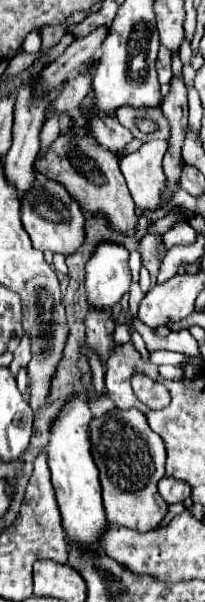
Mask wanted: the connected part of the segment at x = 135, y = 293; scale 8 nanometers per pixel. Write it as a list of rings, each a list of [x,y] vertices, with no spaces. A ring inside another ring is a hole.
[[[132,281],[132,285],[130,285],[130,315],[132,315],[132,319],[136,319],[136,311],[138,311],[136,307],[140,305],[142,297],[144,297],[144,291],[140,289],[138,281]]]

